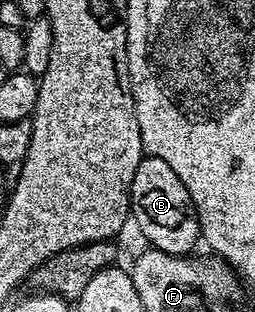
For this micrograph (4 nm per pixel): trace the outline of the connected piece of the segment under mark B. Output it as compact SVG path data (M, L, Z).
M143 157L142 162L136 168L136 176L132 176L132 188L130 189L130 213L132 222L138 225L138 230L147 238L149 245L155 250L163 250L169 254L177 254L186 256L191 253L190 250L194 245L200 242L200 227L198 219L190 205L190 197L188 196L188 188L184 188L184 184L180 184L180 176L176 176L172 172L172 168L168 168L168 164L164 164L164 160L159 158Z

